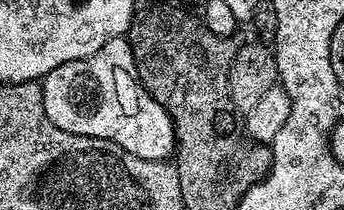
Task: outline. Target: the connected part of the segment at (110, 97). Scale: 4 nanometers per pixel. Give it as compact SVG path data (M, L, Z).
M114 36L96 54L56 66L41 81L44 110L50 121L68 134L116 142L128 154L149 160L170 160L175 155L173 119L150 96L138 79L136 62L126 36Z

